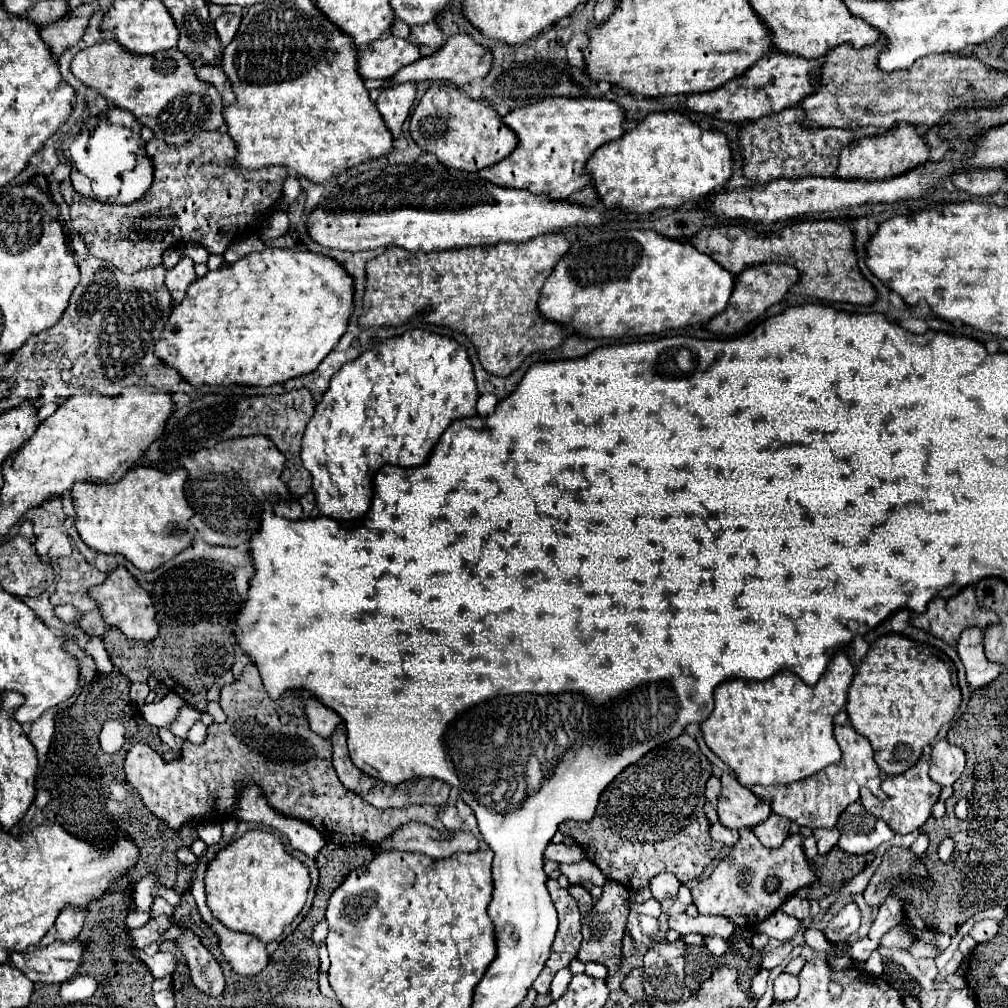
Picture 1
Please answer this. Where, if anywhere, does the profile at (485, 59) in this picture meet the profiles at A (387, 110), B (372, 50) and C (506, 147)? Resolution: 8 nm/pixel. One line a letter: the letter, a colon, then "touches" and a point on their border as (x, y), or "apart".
A: touches (404, 82)
B: touches (405, 66)
C: touches (448, 83)

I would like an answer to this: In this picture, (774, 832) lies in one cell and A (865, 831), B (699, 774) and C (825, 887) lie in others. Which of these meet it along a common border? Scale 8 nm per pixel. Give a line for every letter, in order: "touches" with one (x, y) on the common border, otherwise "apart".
A: apart
B: apart
C: apart

